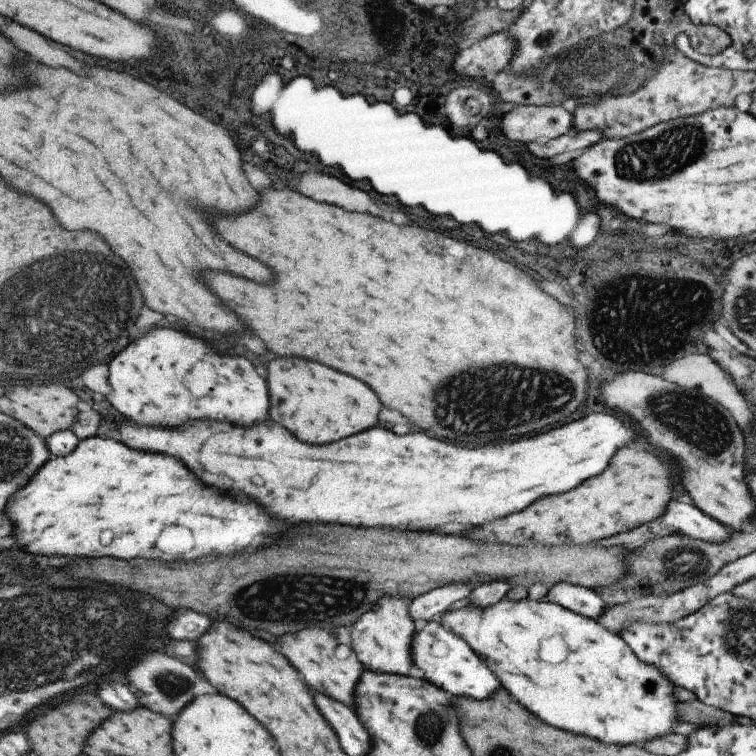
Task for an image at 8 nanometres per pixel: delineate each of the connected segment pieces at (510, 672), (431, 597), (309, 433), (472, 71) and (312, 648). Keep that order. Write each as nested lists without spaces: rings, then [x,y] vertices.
[[[503,596],[497,604],[489,608],[459,608],[455,612],[445,612],[441,618],[451,632],[461,636],[493,672],[497,672],[503,688],[539,720],[553,728],[561,728],[573,734],[583,734],[587,738],[599,740],[603,744],[641,746],[655,736],[665,736],[679,722],[675,714],[677,698],[671,694],[675,688],[655,666],[643,664],[627,648],[627,644],[609,634],[597,622],[573,614],[557,604],[528,600],[527,597],[509,602]]]
[[[455,584],[455,586],[445,586],[445,588],[435,588],[429,590],[427,594],[421,594],[417,598],[413,598],[407,606],[409,618],[413,620],[433,620],[435,616],[439,616],[449,602],[453,600],[461,600],[469,594],[471,588],[465,588],[463,584]]]
[[[275,358],[267,364],[269,418],[289,430],[299,442],[329,444],[377,424],[381,404],[359,380],[301,358]]]
[[[503,31],[486,36],[459,51],[451,62],[449,72],[483,82],[488,76],[505,69],[513,58],[515,48],[517,40],[505,36]]]
[[[327,628],[327,630],[301,630],[279,638],[279,654],[283,654],[293,668],[297,668],[299,676],[319,694],[333,698],[349,708],[355,706],[355,686],[363,672],[359,660],[355,658],[349,644],[347,628]]]

